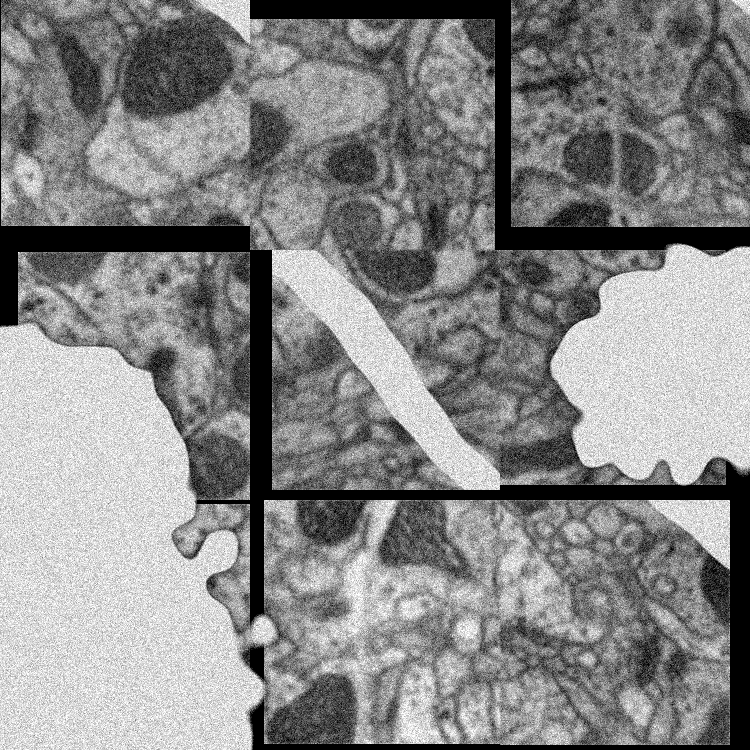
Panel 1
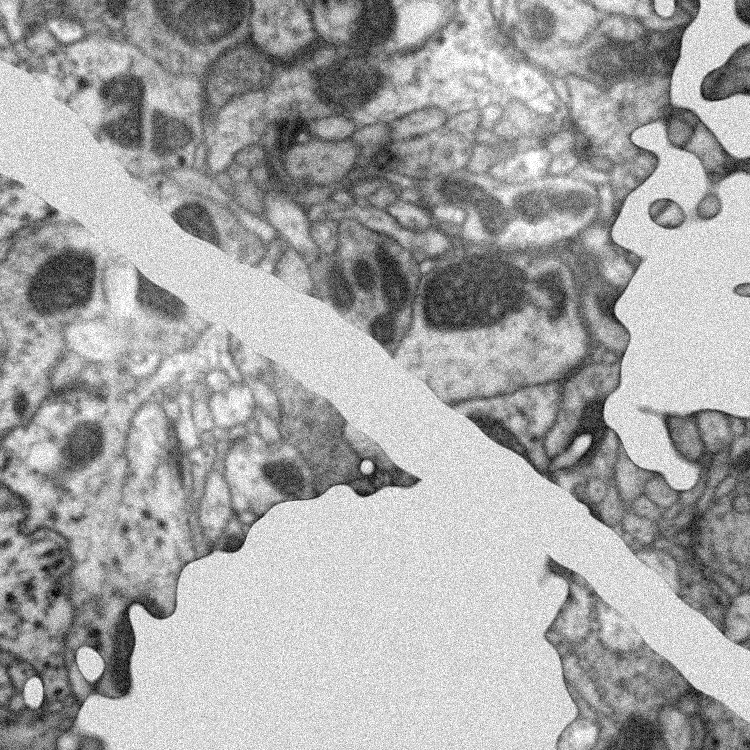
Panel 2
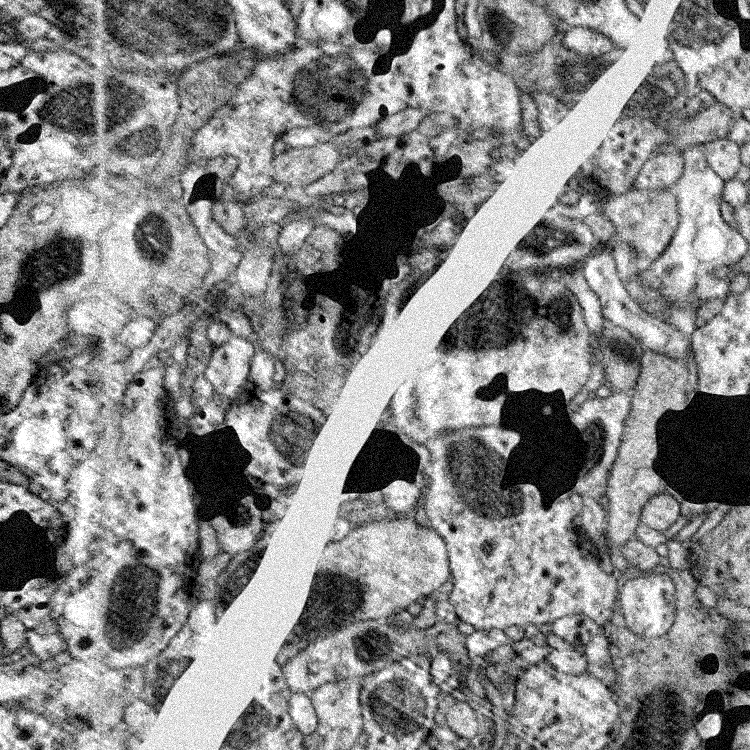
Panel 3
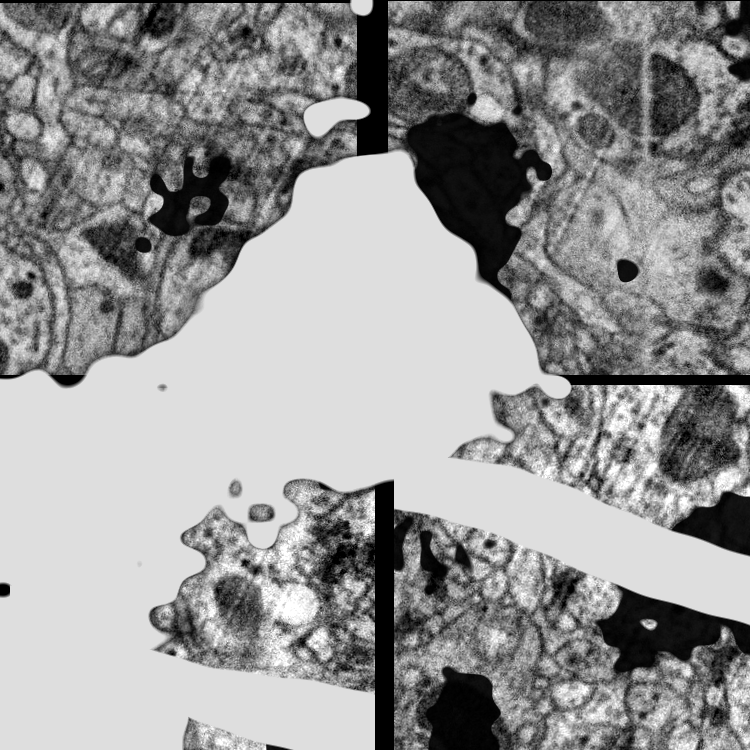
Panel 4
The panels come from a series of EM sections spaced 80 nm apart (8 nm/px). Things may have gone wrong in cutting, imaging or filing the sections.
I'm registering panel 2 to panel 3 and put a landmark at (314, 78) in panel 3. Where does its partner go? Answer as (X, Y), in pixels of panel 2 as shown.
(329, 72)

